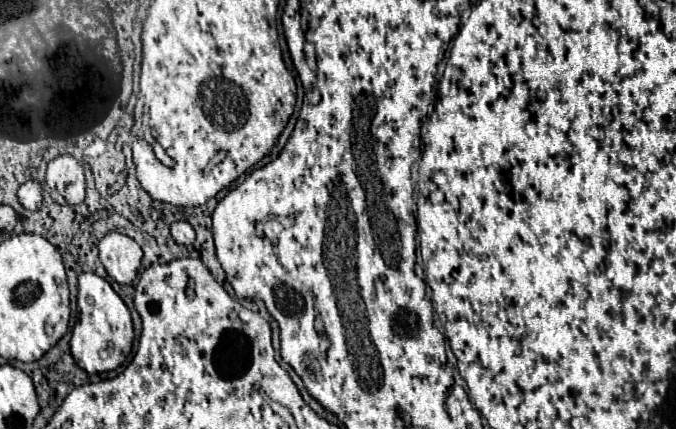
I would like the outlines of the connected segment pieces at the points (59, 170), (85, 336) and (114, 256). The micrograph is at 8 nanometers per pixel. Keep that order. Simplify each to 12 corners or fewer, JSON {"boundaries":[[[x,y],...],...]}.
{"boundaries":[[[74,156],[48,162],[46,184],[60,204],[84,200],[84,170]],[[78,276],[74,362],[88,374],[130,354],[132,318],[108,280]],[[120,232],[98,242],[100,262],[118,284],[130,284],[142,248]]]}

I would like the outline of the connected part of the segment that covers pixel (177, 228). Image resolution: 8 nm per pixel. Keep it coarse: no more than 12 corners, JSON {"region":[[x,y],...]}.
{"region":[[186,220],[172,222],[170,234],[178,244],[192,244],[196,234]]}

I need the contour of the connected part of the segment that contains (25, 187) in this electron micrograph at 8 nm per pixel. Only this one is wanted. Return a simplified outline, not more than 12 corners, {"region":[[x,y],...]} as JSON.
{"region":[[36,180],[18,188],[18,200],[26,210],[38,210],[42,188]]}

